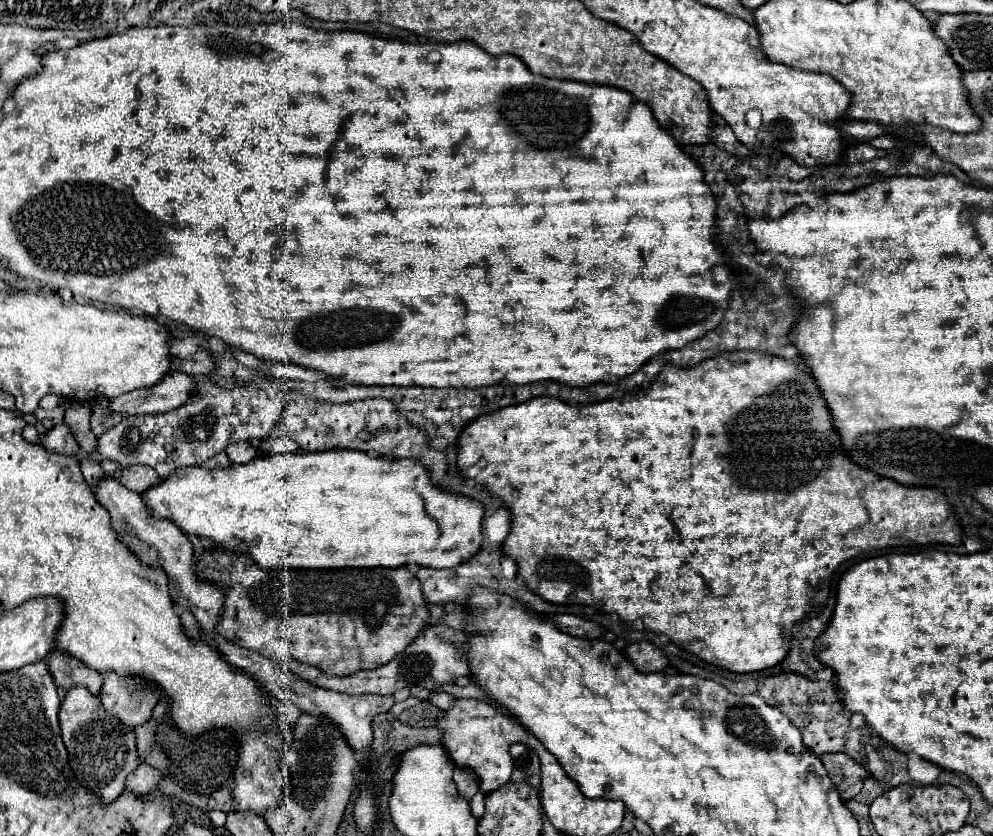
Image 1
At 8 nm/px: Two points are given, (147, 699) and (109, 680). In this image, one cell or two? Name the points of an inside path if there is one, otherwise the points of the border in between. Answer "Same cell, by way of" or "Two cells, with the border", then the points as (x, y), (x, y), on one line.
Same cell, by way of (133, 701)

